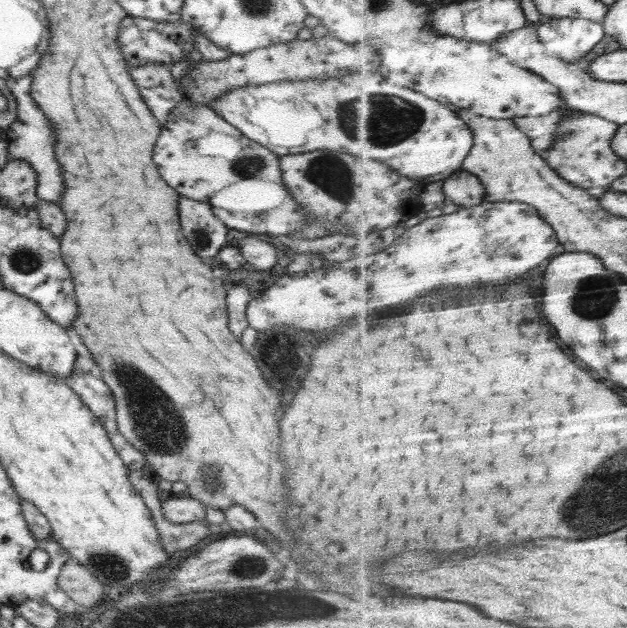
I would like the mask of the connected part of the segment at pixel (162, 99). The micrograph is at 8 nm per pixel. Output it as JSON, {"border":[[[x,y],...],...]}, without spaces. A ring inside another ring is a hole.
{"border":[[[162,63],[127,67],[132,81],[136,83],[140,97],[162,126],[168,119],[168,113],[178,105],[185,95],[177,88],[170,69]]]}

